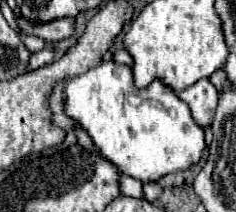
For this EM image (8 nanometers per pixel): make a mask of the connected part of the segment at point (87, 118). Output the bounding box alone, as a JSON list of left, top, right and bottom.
[64,62,206,184]

